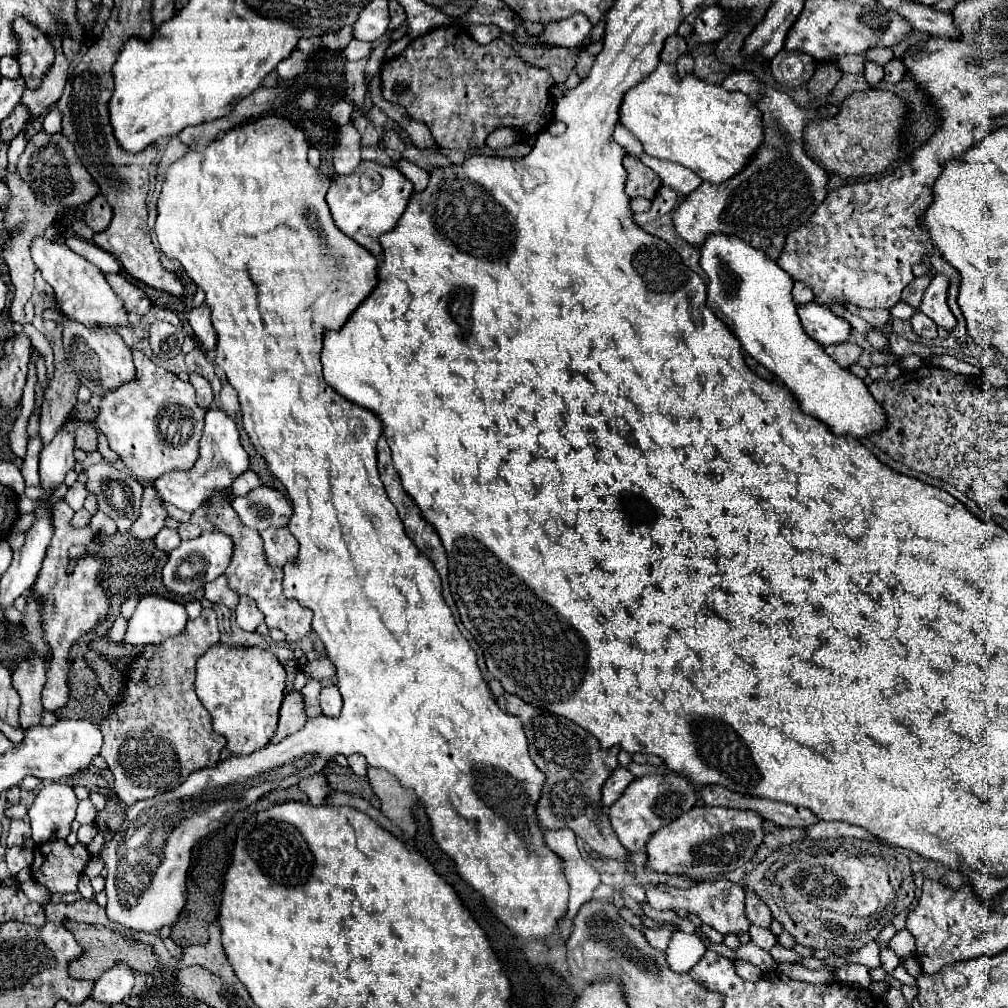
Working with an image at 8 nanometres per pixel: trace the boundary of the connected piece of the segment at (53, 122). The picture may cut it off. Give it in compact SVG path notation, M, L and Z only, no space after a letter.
M54 107L54 109L50 109L50 111L48 111L48 115L44 117L44 131L46 131L46 133L60 133L60 131L62 131L60 121L62 121L60 111L58 111L56 107Z

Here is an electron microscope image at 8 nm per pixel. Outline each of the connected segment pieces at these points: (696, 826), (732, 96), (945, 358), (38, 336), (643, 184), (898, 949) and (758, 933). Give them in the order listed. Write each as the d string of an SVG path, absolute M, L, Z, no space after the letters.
M692 807L678 819L658 829L646 841L646 869L654 873L682 875L688 881L704 881L710 875L734 871L750 861L758 843L762 843L762 819L752 811L734 811L726 807Z
M666 63L628 91L620 123L640 139L648 155L680 163L710 183L724 183L738 175L764 141L762 113L750 99L746 101L744 93L728 93L694 75L680 81L676 67Z
M932 355L929 359L931 365L948 369L960 375L980 376L982 374L982 371L979 370L977 367L956 357L952 357L948 355Z
M24 325L24 333L30 337L32 345L44 355L44 359L46 359L46 375L48 375L48 383L50 383L52 373L54 373L54 355L52 355L52 347L50 347L48 339L38 329L34 329L34 325Z
M624 157L624 167L628 171L626 195L654 199L658 189L662 187L660 177L650 167L646 167L642 161L638 161L634 157Z
M902 929L890 939L890 949L898 955L898 959L906 959L914 955L914 939L910 939L908 931Z
M750 927L750 941L754 943L754 945L758 945L760 949L764 949L764 951L770 951L772 947L774 947L774 943L776 943L776 937L770 933L770 929L762 929L762 927Z

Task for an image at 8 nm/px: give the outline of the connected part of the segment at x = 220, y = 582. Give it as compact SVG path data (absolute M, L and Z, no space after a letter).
M220 575L214 581L206 583L204 585L204 595L206 595L206 599L210 599L216 605L226 605L230 611L234 611L234 607L238 605L238 597L240 597L234 589L228 587L226 575Z

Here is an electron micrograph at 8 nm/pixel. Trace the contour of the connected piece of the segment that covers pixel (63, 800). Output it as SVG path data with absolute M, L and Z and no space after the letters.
M44 783L38 791L28 815L32 825L32 841L36 845L56 839L66 839L76 815L78 799L66 783Z

